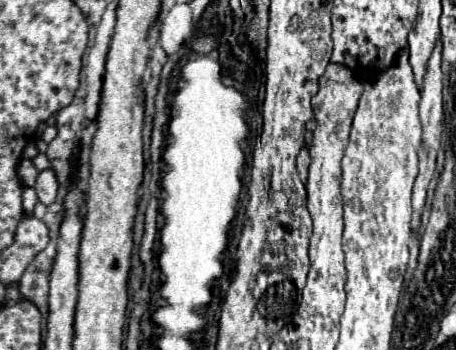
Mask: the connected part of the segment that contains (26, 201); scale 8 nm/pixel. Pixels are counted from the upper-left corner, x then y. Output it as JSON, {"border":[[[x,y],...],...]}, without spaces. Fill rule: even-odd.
{"border":[[[25,188],[23,190],[23,208],[25,208],[25,214],[27,216],[33,216],[33,208],[37,204],[37,194],[33,188]]]}

